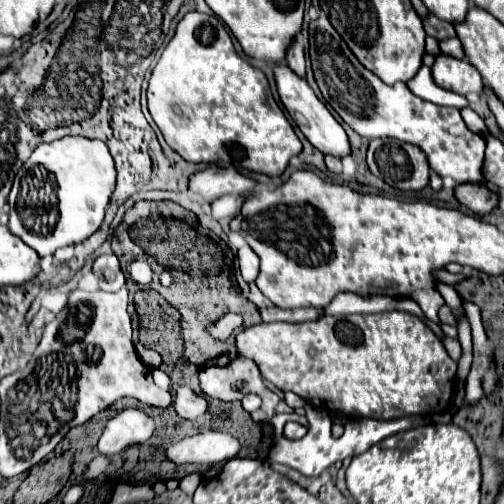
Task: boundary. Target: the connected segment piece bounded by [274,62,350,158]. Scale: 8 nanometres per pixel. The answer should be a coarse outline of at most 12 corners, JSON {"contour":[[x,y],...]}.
{"contour":[[274,64],[278,96],[314,148],[350,154],[344,128],[308,82]]}

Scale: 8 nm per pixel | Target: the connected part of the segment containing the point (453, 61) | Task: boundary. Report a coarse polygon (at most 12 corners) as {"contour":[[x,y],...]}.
{"contour":[[438,54],[432,76],[456,94],[480,94],[482,76],[460,58]]}

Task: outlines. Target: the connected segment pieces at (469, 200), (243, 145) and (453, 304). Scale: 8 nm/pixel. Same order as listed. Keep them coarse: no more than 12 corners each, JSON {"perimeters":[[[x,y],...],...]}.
{"perimeters":[[[460,184],[456,198],[474,214],[490,214],[500,196],[486,184]],[[216,14],[178,22],[148,110],[188,162],[280,176],[302,150]],[[436,284],[436,290],[442,294],[446,304],[454,310],[456,316],[460,316],[462,300],[454,286]]]}

